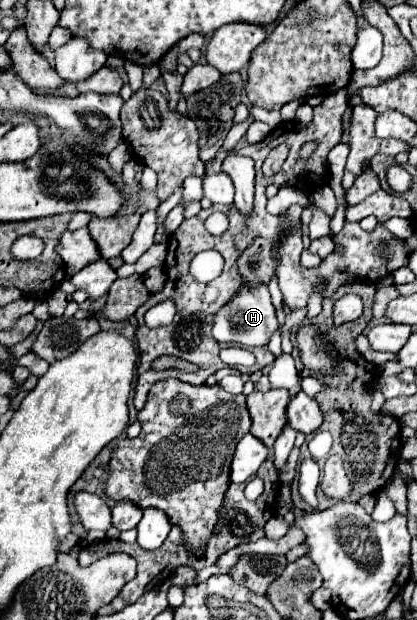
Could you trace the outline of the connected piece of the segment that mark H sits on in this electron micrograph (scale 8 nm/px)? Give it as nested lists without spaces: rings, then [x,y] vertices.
[[[258,284],[252,290],[240,292],[240,296],[236,296],[236,300],[232,300],[228,308],[224,308],[224,312],[216,314],[212,334],[216,336],[218,342],[232,342],[232,344],[242,344],[242,346],[252,348],[252,346],[268,344],[276,328],[278,328],[278,320],[276,320],[276,310],[268,294],[268,286]]]

